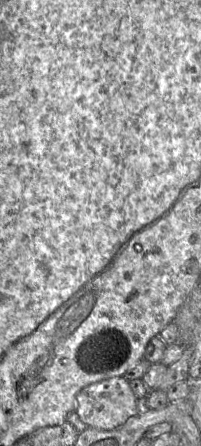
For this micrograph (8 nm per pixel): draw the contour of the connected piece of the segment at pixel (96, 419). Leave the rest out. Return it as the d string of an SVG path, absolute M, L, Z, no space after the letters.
M124 377L90 384L76 398L74 412L86 427L98 430L117 429L142 410Z

